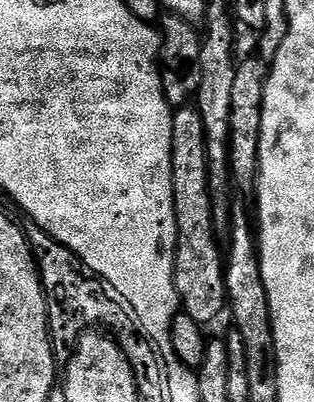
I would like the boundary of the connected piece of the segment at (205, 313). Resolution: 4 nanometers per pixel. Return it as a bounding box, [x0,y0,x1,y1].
[171,106,227,325]

